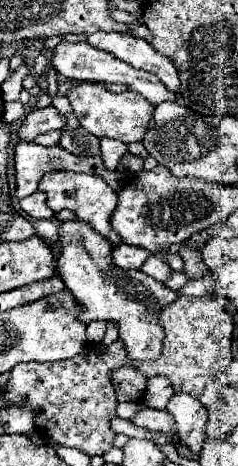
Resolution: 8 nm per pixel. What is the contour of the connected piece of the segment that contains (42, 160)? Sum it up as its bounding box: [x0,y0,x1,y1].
[16,142,124,198]

